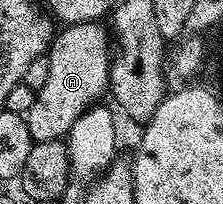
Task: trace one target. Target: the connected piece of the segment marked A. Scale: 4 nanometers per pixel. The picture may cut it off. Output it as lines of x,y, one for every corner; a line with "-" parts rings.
83,22
73,26
64,26
63,29
53,37
51,46
48,47
46,55
50,64
50,73
46,75
46,84
36,91
34,105
26,115
30,136
33,142
59,142
70,132
75,124
87,110
101,101
100,98
109,93
108,73
112,67
113,43
110,41
110,30
107,25
100,22

